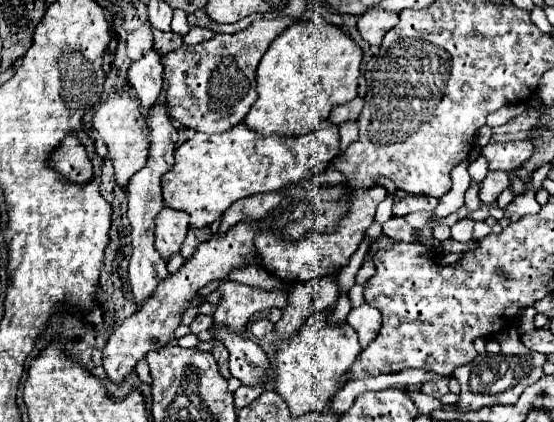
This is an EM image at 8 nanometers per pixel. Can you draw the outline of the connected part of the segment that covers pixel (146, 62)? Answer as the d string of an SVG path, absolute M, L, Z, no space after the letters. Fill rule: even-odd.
M156 49L144 53L142 59L134 61L128 69L128 83L138 93L142 107L150 107L158 101L164 87L162 57Z

